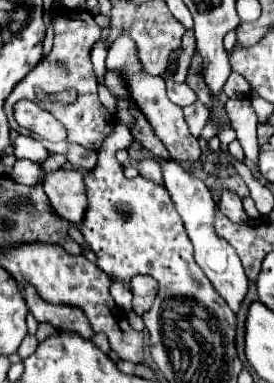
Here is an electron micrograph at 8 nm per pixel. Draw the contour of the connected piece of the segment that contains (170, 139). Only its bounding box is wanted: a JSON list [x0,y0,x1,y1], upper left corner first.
[106,34,200,162]

